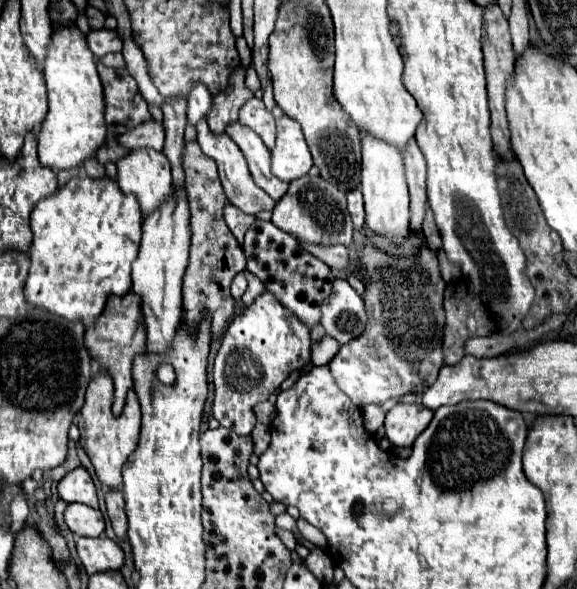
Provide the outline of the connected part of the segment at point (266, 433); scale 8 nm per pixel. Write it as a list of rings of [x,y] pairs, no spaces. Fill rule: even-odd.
[[[256,424],[250,436],[252,436],[252,440],[254,440],[254,454],[260,456],[260,454],[266,450],[266,446],[270,444],[270,430],[268,430],[268,426]]]

